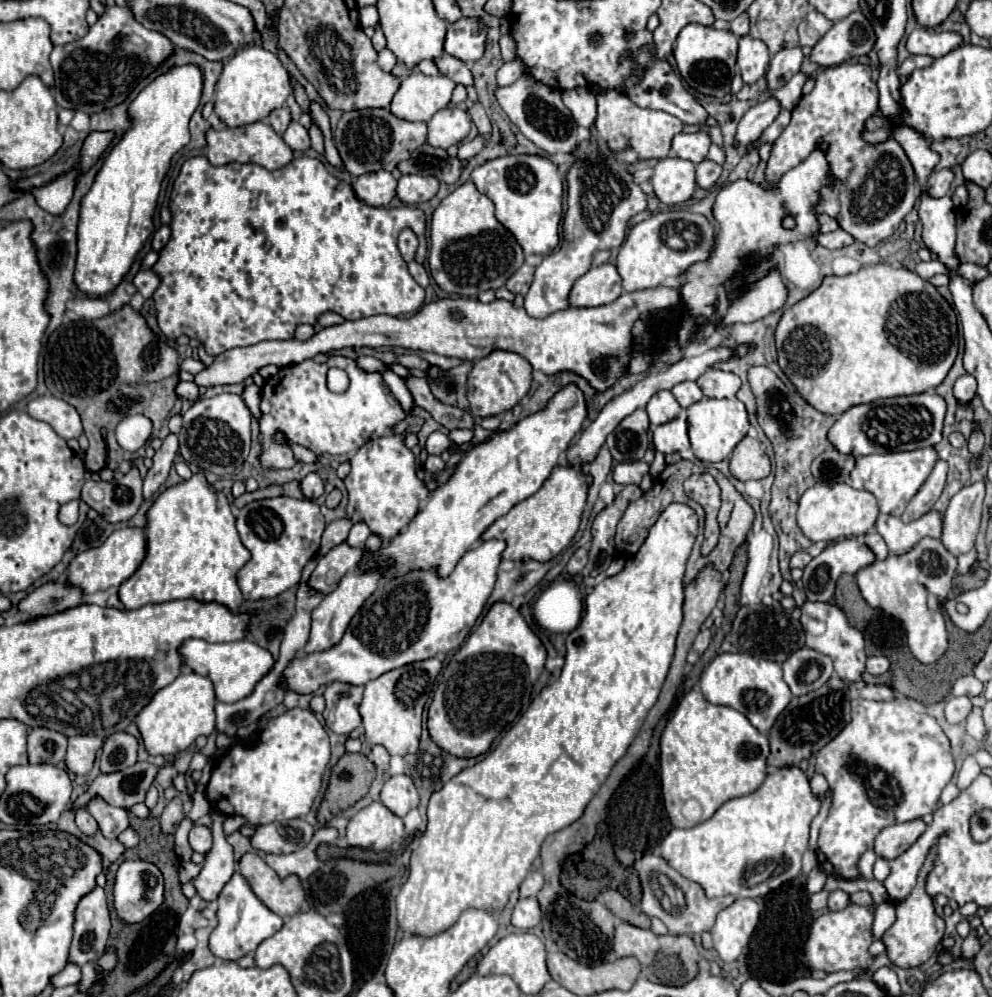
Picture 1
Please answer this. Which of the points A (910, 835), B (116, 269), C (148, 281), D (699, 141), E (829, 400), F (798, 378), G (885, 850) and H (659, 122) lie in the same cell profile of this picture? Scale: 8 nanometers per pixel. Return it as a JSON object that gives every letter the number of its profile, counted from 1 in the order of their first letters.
{"A":1,"B":2,"C":3,"D":4,"E":5,"F":5,"G":1,"H":6}

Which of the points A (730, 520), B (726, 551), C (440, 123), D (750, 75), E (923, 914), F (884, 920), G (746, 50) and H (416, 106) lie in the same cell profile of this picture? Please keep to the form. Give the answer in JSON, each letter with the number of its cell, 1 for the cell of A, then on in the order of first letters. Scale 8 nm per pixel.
{"A":1,"B":1,"C":2,"D":3,"E":4,"F":5,"G":3,"H":6}

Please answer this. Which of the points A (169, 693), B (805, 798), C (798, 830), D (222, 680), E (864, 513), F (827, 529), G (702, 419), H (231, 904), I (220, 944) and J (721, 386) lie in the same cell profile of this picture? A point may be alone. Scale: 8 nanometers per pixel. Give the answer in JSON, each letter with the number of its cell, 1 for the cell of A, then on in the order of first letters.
{"A":1,"B":2,"C":2,"D":3,"E":4,"F":4,"G":5,"H":6,"I":6,"J":7}

